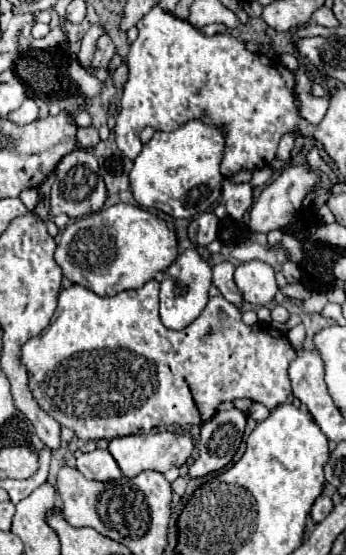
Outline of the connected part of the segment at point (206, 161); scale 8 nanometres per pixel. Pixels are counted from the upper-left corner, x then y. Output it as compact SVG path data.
M190 119L176 131L154 131L152 139L134 159L130 189L134 199L146 209L158 209L174 219L194 219L210 211L220 199L222 181L220 161L226 143L226 125L208 125Z

